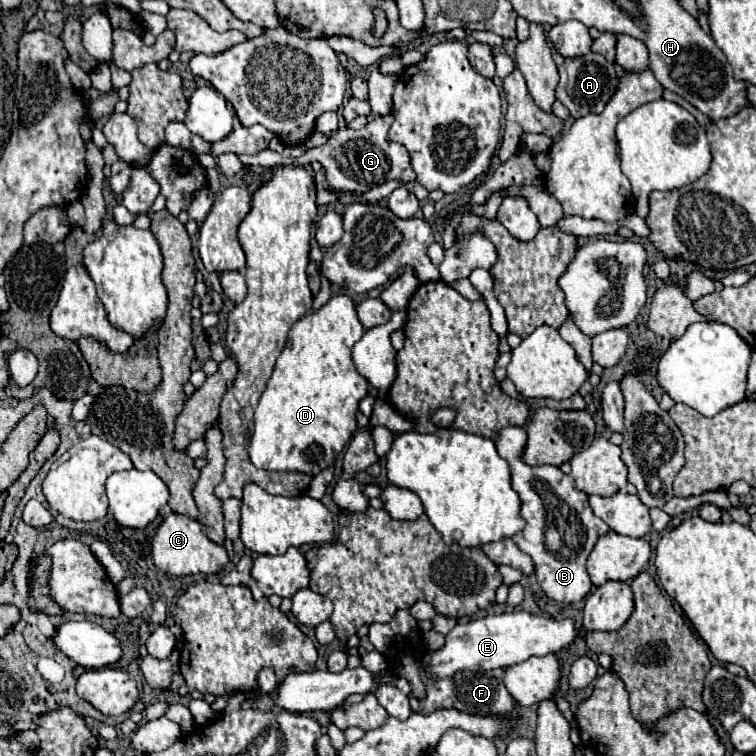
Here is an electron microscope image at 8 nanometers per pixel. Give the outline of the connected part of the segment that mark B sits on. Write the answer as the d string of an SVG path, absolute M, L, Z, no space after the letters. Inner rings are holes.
M503 428L501 434L499 434L499 440L497 440L497 452L509 462L511 466L511 484L513 484L513 490L519 494L521 498L521 518L525 520L525 528L521 532L517 532L513 536L515 544L519 546L521 552L529 554L535 562L535 576L537 576L537 582L541 586L541 590L545 592L547 598L551 598L553 602L581 602L593 588L591 580L589 580L589 574L585 570L585 562L587 562L587 556L591 554L595 542L599 536L607 534L609 532L609 526L597 518L589 506L589 496L581 490L575 490L573 488L573 478L569 474L563 474L557 466L527 466L523 462L523 450L525 450L525 442L527 442L527 432L525 428ZM549 516L553 516L553 526L559 528L559 526L565 526L565 548L563 552L549 552L547 546L545 546L545 532L547 532L547 526L549 526Z

